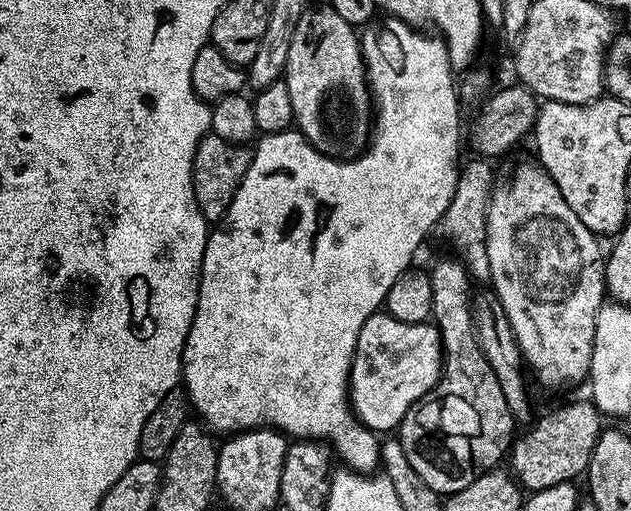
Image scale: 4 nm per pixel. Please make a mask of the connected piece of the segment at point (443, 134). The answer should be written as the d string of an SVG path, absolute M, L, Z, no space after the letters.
M375 19L360 32L362 58L366 61L366 82L372 93L372 131L368 147L357 158L326 156L313 148L297 130L271 132L257 141L258 149L253 149L248 174L244 174L244 182L240 190L236 190L236 198L232 198L228 214L206 238L196 314L192 318L186 349L182 355L181 379L184 388L186 384L184 392L188 397L189 407L193 411L195 408L199 412L197 415L215 433L233 434L247 428L269 426L294 438L329 442L337 459L339 456L347 469L365 474L373 473L379 467L380 440L359 422L350 407L350 367L354 361L356 338L360 338L360 326L364 326L370 315L385 305L388 290L392 290L392 282L396 282L396 278L400 278L400 274L415 263L414 255L417 254L418 247L425 242L429 232L431 234L435 231L438 220L452 202L456 179L454 159L458 156L458 108L460 109L456 72L450 66L445 40L437 34L425 36L422 33L425 31L405 24L402 20L382 19L386 20Z

